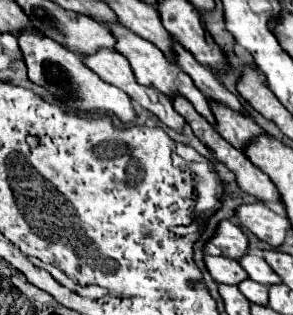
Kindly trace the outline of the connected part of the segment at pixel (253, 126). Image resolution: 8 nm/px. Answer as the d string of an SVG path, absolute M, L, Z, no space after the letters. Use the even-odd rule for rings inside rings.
M210 100L210 110L212 110L214 120L216 120L214 128L234 148L242 150L252 138L262 134L262 128L248 114L232 110L230 106L214 102L214 100Z

